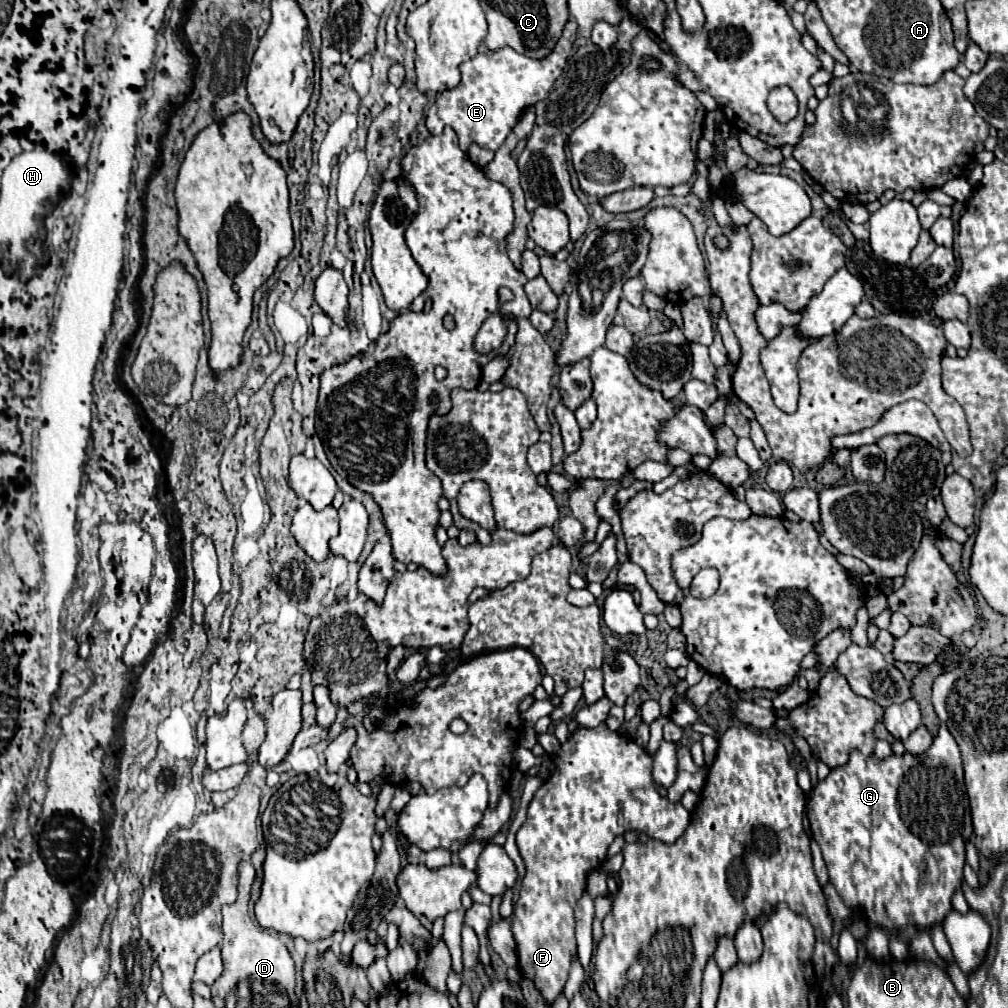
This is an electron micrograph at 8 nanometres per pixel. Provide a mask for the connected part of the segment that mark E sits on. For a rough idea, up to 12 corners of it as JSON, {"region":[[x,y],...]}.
{"region":[[577,22],[553,52],[509,46],[459,66],[425,116],[451,126],[465,152],[497,150],[523,110],[549,96],[567,66]]}

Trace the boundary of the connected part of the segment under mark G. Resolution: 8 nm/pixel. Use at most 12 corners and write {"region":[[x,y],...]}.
{"region":[[945,724],[853,750],[807,816],[845,906],[941,924],[973,822]]}

